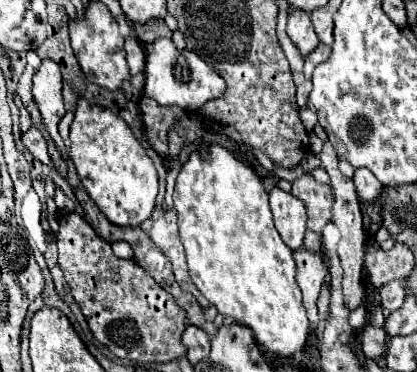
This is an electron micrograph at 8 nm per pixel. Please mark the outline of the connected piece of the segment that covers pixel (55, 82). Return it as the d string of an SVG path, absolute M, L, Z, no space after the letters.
M45 59L41 63L41 67L35 71L33 97L43 115L43 123L47 127L49 135L53 137L53 141L61 149L61 153L65 153L63 139L57 131L57 125L59 125L61 117L65 115L65 105L63 105L63 97L61 97L61 71L59 71L57 63Z

